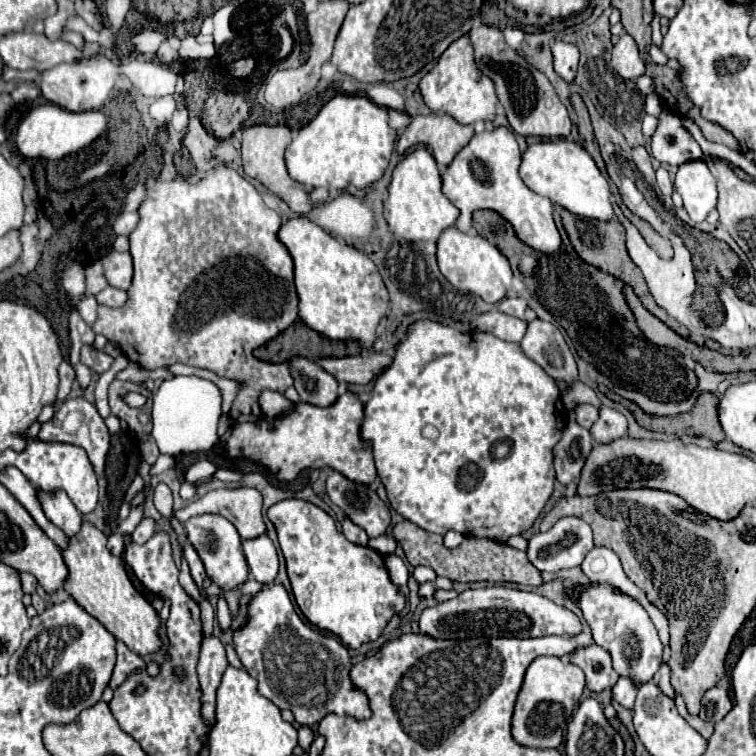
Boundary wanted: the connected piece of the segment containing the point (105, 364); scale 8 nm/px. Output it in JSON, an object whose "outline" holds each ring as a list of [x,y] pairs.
{"outline":[[[85,345],[80,352],[80,363],[84,363],[86,367],[90,367],[96,373],[104,373],[112,367],[114,359],[104,351],[94,351],[90,345]]]}

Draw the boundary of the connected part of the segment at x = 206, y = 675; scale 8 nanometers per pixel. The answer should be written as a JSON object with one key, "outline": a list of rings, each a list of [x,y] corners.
{"outline":[[[206,635],[198,659],[198,677],[202,687],[202,717],[212,727],[214,725],[214,697],[216,687],[220,685],[222,673],[228,667],[226,651],[222,641],[216,635]]]}

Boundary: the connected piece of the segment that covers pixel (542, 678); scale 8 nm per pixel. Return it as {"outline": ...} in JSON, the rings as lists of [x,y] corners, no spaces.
{"outline":[[[538,657],[534,659],[524,675],[520,687],[514,717],[512,735],[520,745],[526,747],[558,747],[564,737],[564,727],[570,721],[574,705],[578,705],[584,691],[584,671],[566,659]]]}

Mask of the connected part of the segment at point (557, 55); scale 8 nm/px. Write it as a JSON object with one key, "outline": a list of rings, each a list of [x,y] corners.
{"outline":[[[554,41],[552,55],[554,55],[554,71],[564,81],[574,81],[576,65],[578,65],[578,47],[572,45],[572,43]]]}

